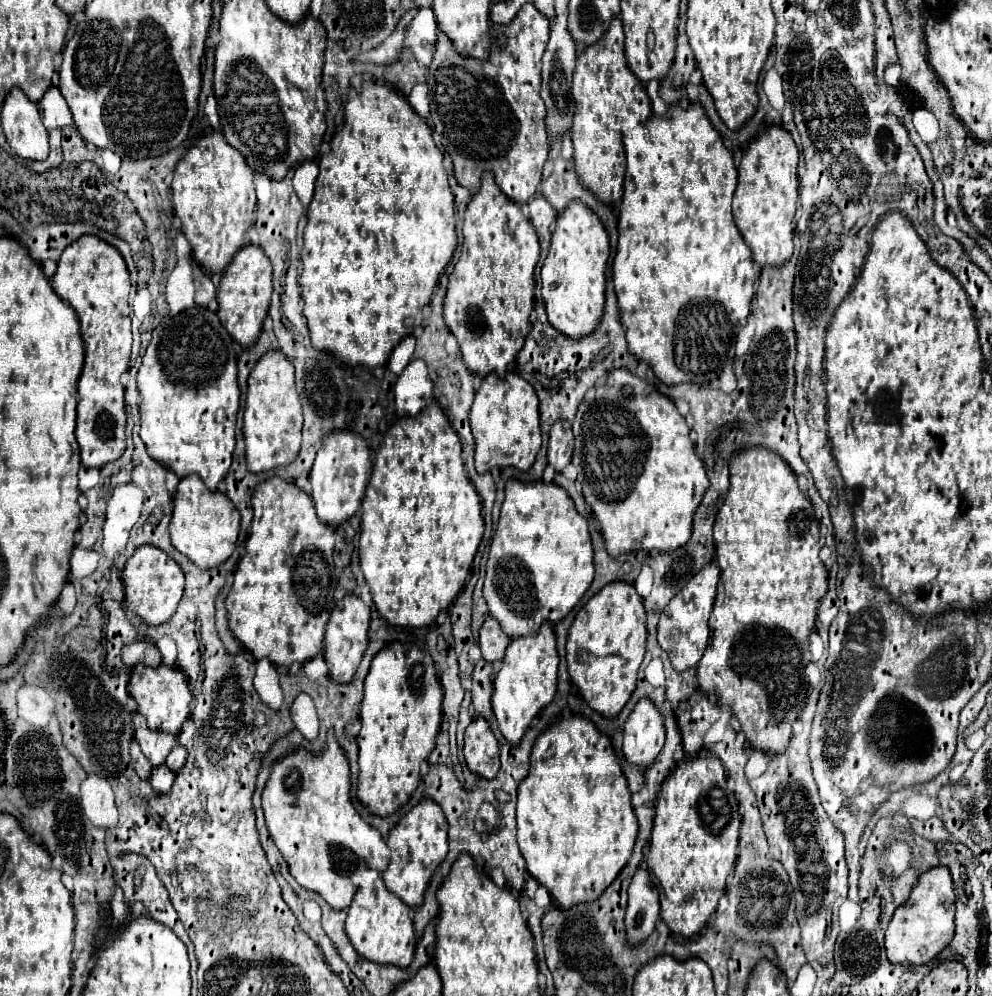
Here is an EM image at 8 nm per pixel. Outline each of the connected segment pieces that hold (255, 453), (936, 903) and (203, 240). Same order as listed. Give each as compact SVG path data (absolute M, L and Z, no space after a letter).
M268 350L260 356L248 376L246 408L244 408L244 440L248 470L264 472L290 464L300 450L302 406L294 388L294 366L280 350Z
M936 866L924 872L908 902L900 906L886 930L886 956L892 964L928 964L954 938L954 882L946 866Z
M212 130L210 134L202 136L200 142L184 154L184 158L178 162L174 170L174 180L172 180L172 206L176 218L180 218L180 228L184 236L188 238L192 246L192 256L194 260L204 266L210 272L222 272L226 264L232 260L236 250L244 246L244 232L250 224L254 224L254 214L256 214L256 194L254 194L254 170L244 162L244 156L228 146L224 142L224 132L222 130Z

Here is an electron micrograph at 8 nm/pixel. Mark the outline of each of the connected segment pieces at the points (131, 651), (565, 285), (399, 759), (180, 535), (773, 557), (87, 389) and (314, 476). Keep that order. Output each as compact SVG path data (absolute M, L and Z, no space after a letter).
M132 642L122 648L122 662L132 670L138 664L144 666L160 666L160 652L150 642Z
M580 200L570 202L564 212L558 212L554 220L548 258L542 264L542 298L546 304L546 314L550 324L556 326L556 330L560 330L562 334L570 338L582 338L590 334L600 322L600 314L604 308L604 282L606 282L604 272L608 254L610 254L610 244L604 224L596 214L592 214L592 210L588 210L588 206L584 206L584 202Z
M390 642L380 650L364 680L360 710L358 800L378 816L394 814L420 782L420 762L436 744L442 722L442 686L432 656L416 644Z
M190 474L188 478L180 478L172 504L170 538L182 554L186 554L200 568L214 568L230 558L240 530L240 514L226 494L208 490L196 474Z
M750 446L750 448L742 448L738 450L732 458L730 458L730 488L728 494L716 514L716 522L714 522L714 542L716 542L716 562L720 566L720 582L718 582L718 594L716 594L716 602L714 602L714 610L710 614L710 644L698 664L696 670L696 678L698 678L698 686L708 694L712 688L718 694L718 700L722 704L732 706L734 718L738 718L740 722L740 730L746 734L746 744L756 748L756 750L764 750L770 754L780 754L786 750L790 736L792 736L792 722L798 718L800 710L802 710L802 702L806 698L808 692L808 684L804 680L804 668L810 664L810 650L808 650L808 636L816 626L816 608L820 598L824 598L826 590L828 590L828 570L824 566L824 562L820 560L818 552L820 552L820 544L818 544L818 520L814 516L814 506L808 500L806 494L802 494L798 490L796 484L796 476L790 470L790 466L772 450L764 448L764 446Z
M94 234L80 236L60 256L56 274L52 276L54 292L70 304L80 320L84 340L84 368L78 380L78 418L76 440L84 468L102 468L104 464L120 458L126 448L124 428L124 386L120 376L128 370L132 330L130 330L130 272L122 254L108 242Z
M334 430L322 438L322 446L316 454L314 466L310 470L312 482L312 500L316 500L318 518L328 522L330 526L340 524L354 516L360 508L360 500L364 496L366 484L372 474L372 460L368 442L352 430Z

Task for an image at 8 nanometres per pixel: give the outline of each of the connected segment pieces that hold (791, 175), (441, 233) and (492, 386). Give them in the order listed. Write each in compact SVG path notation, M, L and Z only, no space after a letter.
M766 126L764 134L750 140L742 150L738 166L738 186L734 192L734 222L750 246L754 262L764 266L784 264L792 252L794 214L798 200L798 148L782 126Z
M364 80L360 92L350 90L348 98L344 102L344 124L334 134L330 142L330 152L320 156L320 174L316 178L316 190L314 198L306 212L306 228L304 228L304 248L302 248L302 274L300 274L300 288L304 298L304 316L308 320L310 340L316 350L330 350L338 360L344 364L356 366L362 364L366 368L376 368L386 364L390 358L394 346L400 342L400 338L410 336L416 326L422 324L422 308L430 302L430 296L438 284L438 278L450 258L454 256L456 248L456 212L454 212L454 198L452 190L448 186L448 172L442 162L442 152L436 148L432 140L432 130L428 128L426 120L420 118L410 104L390 86L378 84L374 80Z
M508 372L504 378L498 374L484 376L470 408L470 426L476 440L476 470L488 472L504 466L528 470L540 450L538 418L536 392L524 378L514 372Z

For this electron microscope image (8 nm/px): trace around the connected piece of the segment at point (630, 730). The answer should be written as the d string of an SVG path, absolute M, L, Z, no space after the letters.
M640 698L624 724L622 752L628 762L646 768L664 746L664 718L656 704Z

